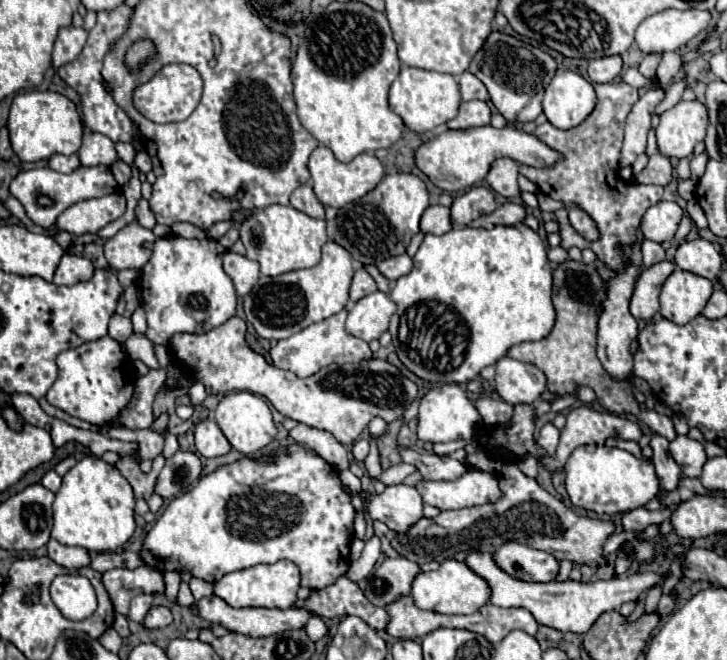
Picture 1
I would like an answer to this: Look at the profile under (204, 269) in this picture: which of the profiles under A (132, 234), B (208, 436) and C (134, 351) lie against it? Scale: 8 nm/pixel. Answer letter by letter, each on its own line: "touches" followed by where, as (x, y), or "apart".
A: touches (150, 252)
B: apart
C: touches (148, 339)

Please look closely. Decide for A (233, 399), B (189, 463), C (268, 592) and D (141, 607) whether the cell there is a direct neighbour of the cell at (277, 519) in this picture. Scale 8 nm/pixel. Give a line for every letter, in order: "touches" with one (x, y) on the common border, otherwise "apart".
A: touches (255, 455)
B: touches (186, 490)
C: touches (266, 563)
D: apart

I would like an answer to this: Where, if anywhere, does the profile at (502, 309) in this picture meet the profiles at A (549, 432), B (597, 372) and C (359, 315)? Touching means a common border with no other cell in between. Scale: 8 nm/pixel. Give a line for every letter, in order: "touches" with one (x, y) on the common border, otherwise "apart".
A: apart
B: touches (554, 322)
C: touches (394, 312)

